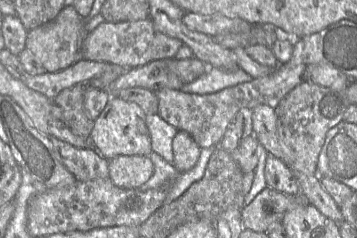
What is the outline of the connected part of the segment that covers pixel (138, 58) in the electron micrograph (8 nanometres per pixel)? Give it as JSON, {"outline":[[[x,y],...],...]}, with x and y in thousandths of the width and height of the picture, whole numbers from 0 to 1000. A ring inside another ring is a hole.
{"outline":[[[426,80],[311,97],[291,88],[244,139],[227,185],[227,239],[347,286],[381,286],[448,248],[482,248],[515,181],[437,130]]]}

